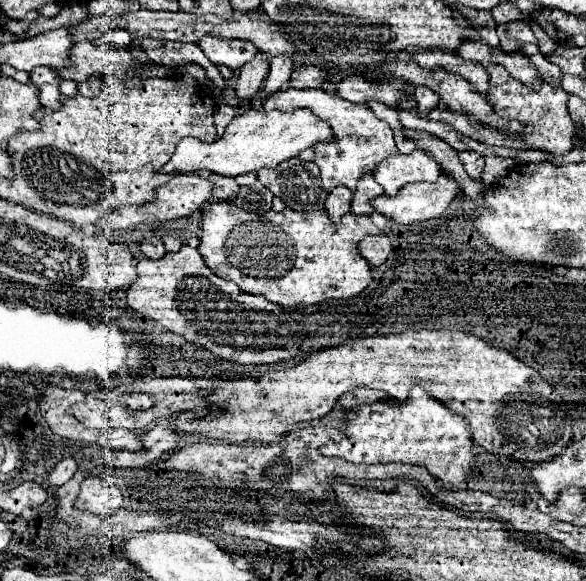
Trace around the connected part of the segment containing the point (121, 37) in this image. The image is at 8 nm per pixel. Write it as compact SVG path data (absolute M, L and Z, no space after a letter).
M110 30L102 34L98 40L94 40L94 46L114 46L114 48L126 48L132 42L132 34L128 30Z

